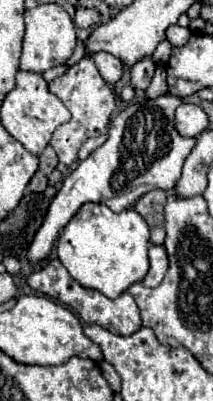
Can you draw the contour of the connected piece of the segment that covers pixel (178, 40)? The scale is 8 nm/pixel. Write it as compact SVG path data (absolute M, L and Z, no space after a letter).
M172 25L172 27L166 31L166 39L168 39L174 47L186 45L186 43L188 43L188 37L190 37L190 29L184 29L184 27L180 27L180 25Z

